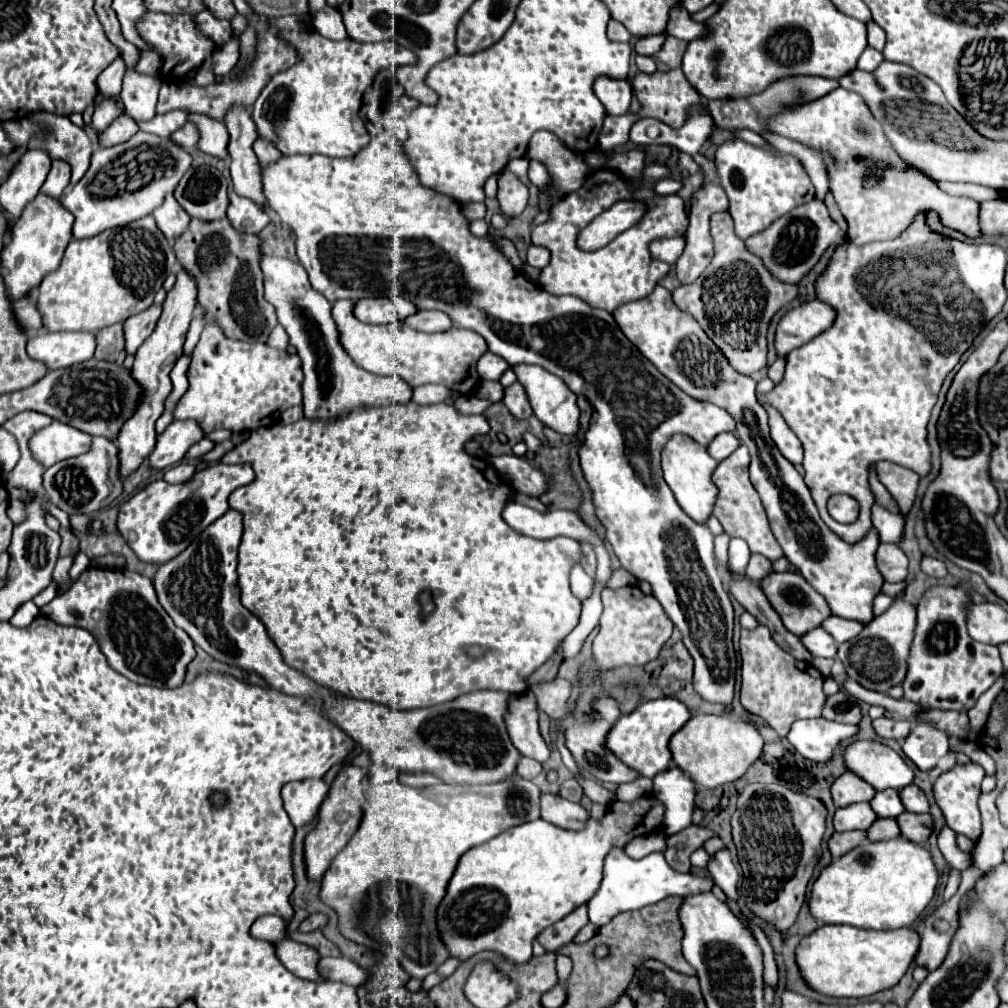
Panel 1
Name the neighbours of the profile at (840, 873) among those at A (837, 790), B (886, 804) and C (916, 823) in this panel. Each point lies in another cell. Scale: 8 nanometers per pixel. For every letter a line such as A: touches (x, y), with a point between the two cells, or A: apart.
A: apart
B: apart
C: touches (911, 840)

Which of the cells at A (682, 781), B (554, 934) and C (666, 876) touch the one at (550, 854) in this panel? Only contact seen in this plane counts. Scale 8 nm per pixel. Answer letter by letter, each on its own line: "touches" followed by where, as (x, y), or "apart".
A: touches (663, 805)
B: touches (560, 919)
C: touches (603, 869)

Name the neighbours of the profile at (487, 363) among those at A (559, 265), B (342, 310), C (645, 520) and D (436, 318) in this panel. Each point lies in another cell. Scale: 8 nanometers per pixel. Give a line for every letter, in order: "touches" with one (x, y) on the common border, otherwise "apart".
A: apart
B: touches (481, 354)
C: touches (500, 356)
D: apart

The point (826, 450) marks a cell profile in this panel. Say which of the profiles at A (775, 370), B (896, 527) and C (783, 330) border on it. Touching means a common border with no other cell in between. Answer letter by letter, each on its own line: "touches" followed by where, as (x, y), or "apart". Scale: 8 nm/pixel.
A: touches (784, 372)
B: touches (871, 515)
C: touches (823, 330)

